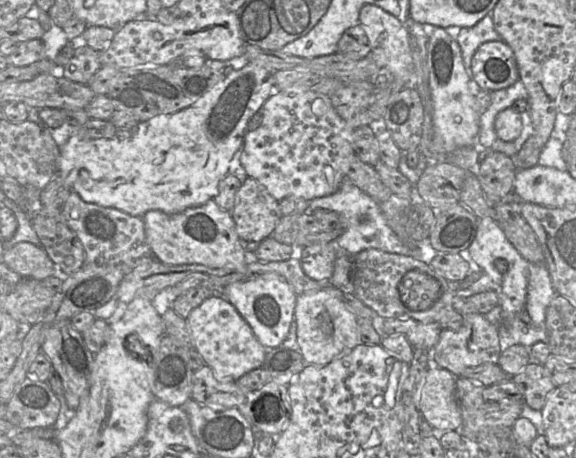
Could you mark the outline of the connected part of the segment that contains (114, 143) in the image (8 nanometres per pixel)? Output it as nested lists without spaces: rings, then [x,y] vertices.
[[[249,62],[241,69],[233,70],[190,107],[140,121],[127,138],[93,139],[71,135],[59,148],[58,174],[83,201],[116,208],[131,216],[143,217],[150,210],[176,214],[203,205],[217,195],[219,182],[228,174],[236,176],[242,183],[247,179],[240,154],[246,134],[253,130],[249,130],[249,122],[262,111],[264,103],[276,89],[274,72]]]

